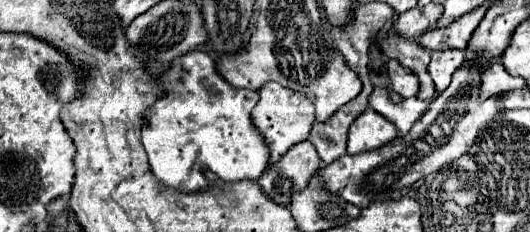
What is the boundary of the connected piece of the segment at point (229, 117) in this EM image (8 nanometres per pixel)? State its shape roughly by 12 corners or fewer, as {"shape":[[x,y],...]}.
{"shape":[[205,51],[143,117],[151,173],[181,193],[257,179],[257,91]]}

